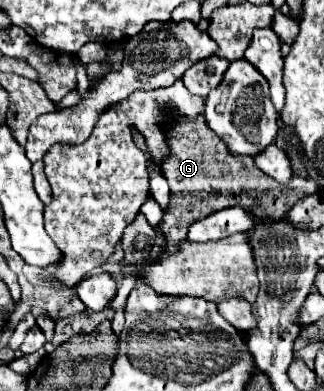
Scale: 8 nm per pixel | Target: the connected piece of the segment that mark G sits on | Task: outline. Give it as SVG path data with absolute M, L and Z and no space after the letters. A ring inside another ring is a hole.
M203 116L187 120L187 128L175 128L171 122L165 124L165 138L171 154L165 156L161 168L171 186L171 200L163 220L199 220L227 206L241 206L245 210L253 208L257 216L279 218L285 216L295 202L305 198L305 194L299 194L289 186L281 186L277 180L269 184L265 174L253 164L251 156L233 156L229 148L225 148L225 142L207 128Z

